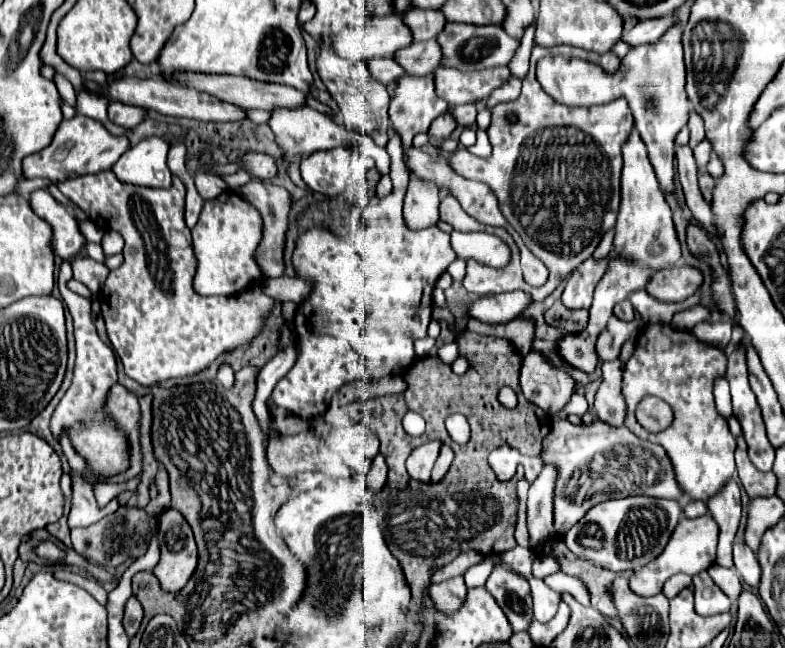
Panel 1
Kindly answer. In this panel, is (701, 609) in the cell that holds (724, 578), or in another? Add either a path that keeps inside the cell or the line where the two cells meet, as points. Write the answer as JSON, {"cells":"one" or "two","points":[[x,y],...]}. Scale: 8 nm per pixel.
{"cells":"two","points":[[707,571],[710,574],[712,581],[714,581],[714,583],[731,599],[732,603]]}

